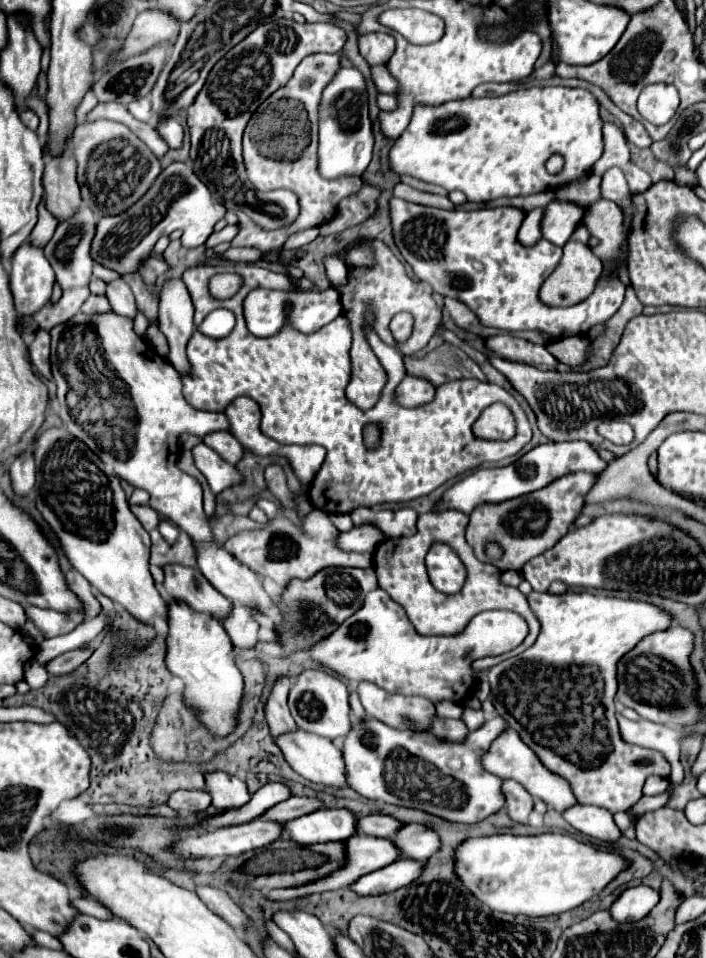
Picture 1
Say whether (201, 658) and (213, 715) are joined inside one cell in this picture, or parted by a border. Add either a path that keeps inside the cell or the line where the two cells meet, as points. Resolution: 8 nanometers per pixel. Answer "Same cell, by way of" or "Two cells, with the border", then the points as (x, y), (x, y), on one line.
Same cell, by way of (223, 680)

